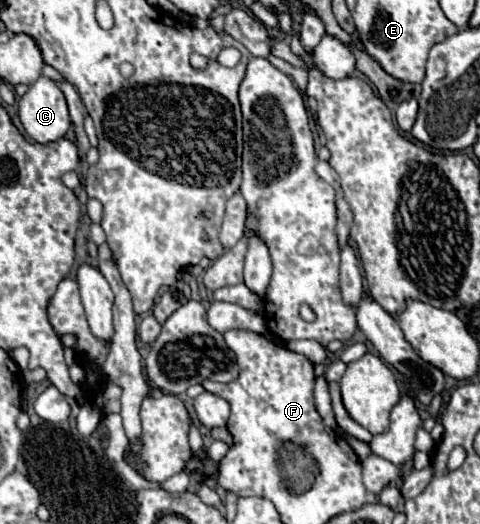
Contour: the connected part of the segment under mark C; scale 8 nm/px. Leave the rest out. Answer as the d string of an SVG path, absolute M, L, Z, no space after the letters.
M40 77L18 101L18 117L36 143L50 143L66 135L72 121L66 99L52 79Z

